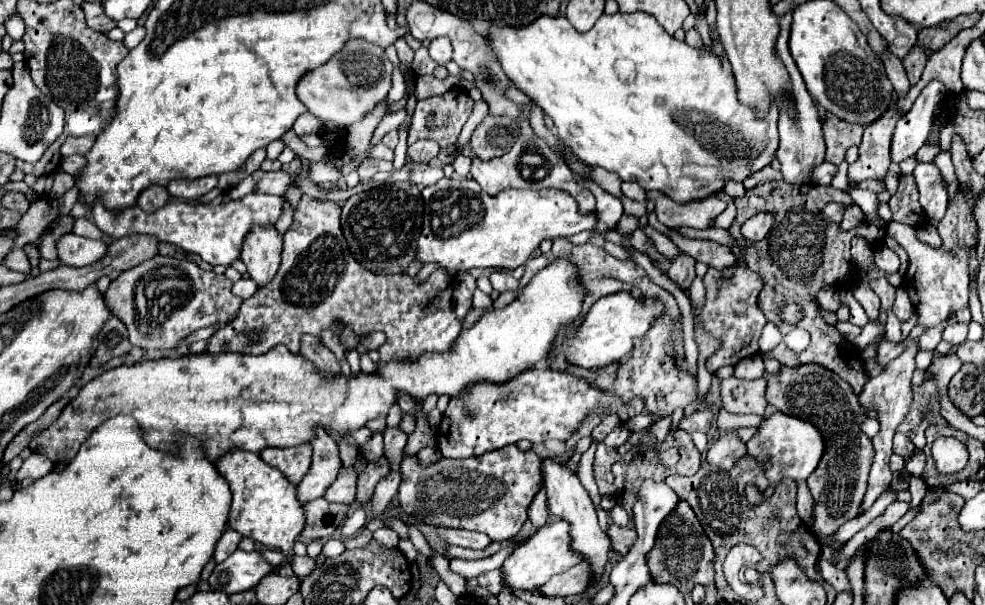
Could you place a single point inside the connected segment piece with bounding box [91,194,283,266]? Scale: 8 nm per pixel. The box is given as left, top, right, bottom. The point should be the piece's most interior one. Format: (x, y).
(215, 230)

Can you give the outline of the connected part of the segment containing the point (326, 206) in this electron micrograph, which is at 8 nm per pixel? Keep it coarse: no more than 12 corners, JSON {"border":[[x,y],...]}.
{"border":[[303,196],[275,278],[207,354],[299,354],[303,334],[387,334],[379,362],[447,352],[453,278],[379,276],[341,208]]}

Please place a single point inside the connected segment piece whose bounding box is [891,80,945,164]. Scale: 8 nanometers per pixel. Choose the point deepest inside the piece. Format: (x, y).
(911, 132)

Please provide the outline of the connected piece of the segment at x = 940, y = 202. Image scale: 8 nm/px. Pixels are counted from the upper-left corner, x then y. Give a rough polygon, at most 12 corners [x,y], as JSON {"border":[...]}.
{"border":[[917,164],[921,206],[931,224],[947,210],[947,188],[935,164]]}

